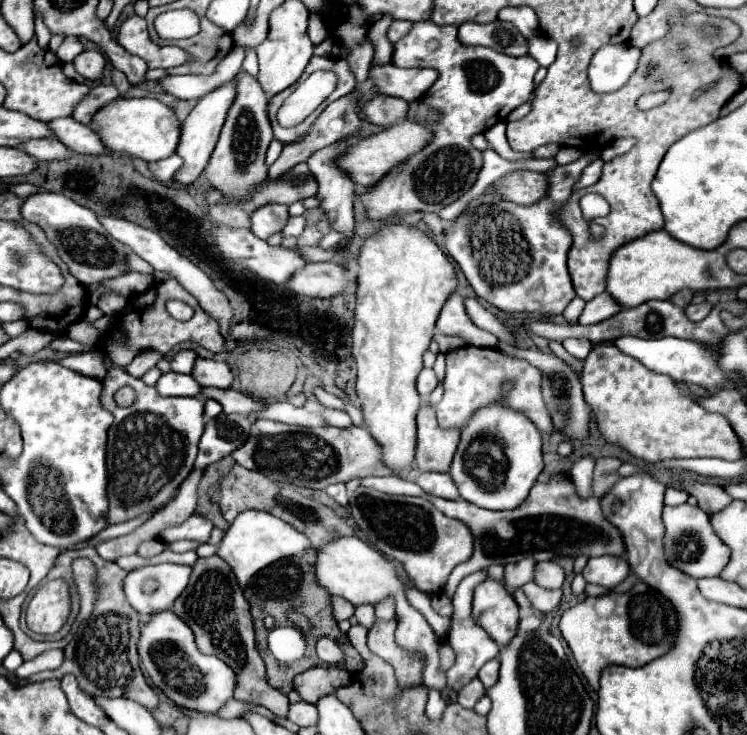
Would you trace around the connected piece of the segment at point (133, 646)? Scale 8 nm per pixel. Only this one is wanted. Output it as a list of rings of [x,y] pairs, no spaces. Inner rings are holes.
[[[93,546],[81,548],[81,550],[65,550],[59,554],[57,558],[57,568],[51,570],[45,579],[42,580],[40,586],[44,585],[47,580],[56,578],[71,578],[67,574],[71,568],[71,562],[77,558],[89,558],[95,568],[97,568],[97,602],[95,602],[95,610],[91,612],[91,616],[79,624],[73,640],[65,646],[65,660],[57,670],[49,670],[49,672],[39,672],[29,676],[29,682],[39,682],[39,680],[49,680],[49,678],[63,678],[65,674],[73,674],[81,686],[83,692],[93,694],[93,696],[127,696],[139,704],[143,704],[145,708],[155,708],[159,698],[153,692],[153,688],[145,682],[141,670],[139,670],[139,658],[137,658],[137,638],[139,638],[139,626],[143,622],[143,618],[139,616],[139,612],[135,612],[135,608],[127,602],[125,592],[123,592],[123,576],[127,574],[123,568],[119,568],[115,562],[107,562],[103,558],[97,556]]]

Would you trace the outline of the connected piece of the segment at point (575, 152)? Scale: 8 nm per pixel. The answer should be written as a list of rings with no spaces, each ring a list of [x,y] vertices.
[[[562,146],[561,150],[557,152],[557,156],[555,156],[555,160],[557,160],[557,164],[569,164],[569,162],[573,162],[575,158],[579,158],[582,155],[582,151],[571,146]]]

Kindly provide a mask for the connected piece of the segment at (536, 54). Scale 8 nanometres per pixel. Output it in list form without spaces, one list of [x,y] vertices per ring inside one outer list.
[[[549,36],[529,38],[529,56],[533,56],[541,66],[551,66],[557,54],[557,44]]]

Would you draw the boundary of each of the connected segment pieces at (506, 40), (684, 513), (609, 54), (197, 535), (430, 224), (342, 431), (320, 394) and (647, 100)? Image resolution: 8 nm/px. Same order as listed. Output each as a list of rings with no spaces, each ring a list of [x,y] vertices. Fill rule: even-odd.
[[[499,18],[487,24],[463,22],[459,26],[459,40],[463,40],[465,44],[493,48],[501,54],[511,56],[527,54],[527,40],[523,38],[523,34],[511,22]]]
[[[681,504],[681,506],[665,506],[663,508],[663,524],[665,524],[665,556],[667,560],[693,578],[719,576],[721,570],[729,562],[729,548],[719,540],[713,532],[709,518],[697,506]]]
[[[633,44],[603,46],[589,64],[589,82],[595,92],[613,92],[623,86],[637,68],[639,48]]]
[[[191,514],[189,520],[177,524],[177,526],[171,526],[171,528],[165,528],[161,532],[161,540],[163,542],[173,542],[173,540],[199,540],[199,542],[205,542],[209,538],[209,532],[213,530],[213,524],[211,520],[203,518],[201,514]]]
[[[425,214],[423,216],[427,228],[433,232],[433,234],[441,234],[443,232],[443,220],[439,218],[439,214]]]
[[[257,420],[251,424],[247,442],[237,448],[233,460],[247,470],[261,472],[275,482],[323,490],[329,484],[349,482],[365,476],[391,476],[393,472],[381,464],[381,450],[365,428],[333,428],[333,426],[291,426],[273,420]]]
[[[315,388],[313,390],[313,396],[323,404],[323,406],[327,406],[327,408],[335,408],[335,410],[343,410],[343,402],[339,400],[339,398],[335,398],[335,396],[331,396],[331,394],[327,394],[323,388]]]
[[[669,90],[651,92],[651,94],[645,94],[645,96],[641,96],[641,98],[639,98],[639,102],[637,102],[637,106],[639,106],[641,110],[649,110],[649,108],[653,108],[653,106],[659,106],[659,104],[663,104],[663,100],[667,100],[667,96],[669,96]]]

